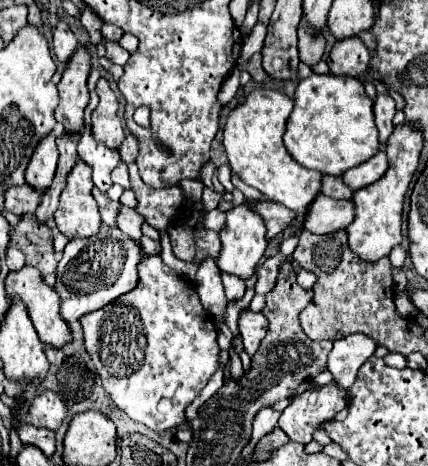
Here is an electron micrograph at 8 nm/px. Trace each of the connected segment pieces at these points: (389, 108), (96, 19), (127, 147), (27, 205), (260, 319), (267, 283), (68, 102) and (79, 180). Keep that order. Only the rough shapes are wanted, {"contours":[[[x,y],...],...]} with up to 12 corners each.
{"contours":[[[386,94],[374,100],[378,138],[386,146],[396,112],[394,100]],[[86,8],[80,16],[82,26],[90,34],[90,42],[102,40],[104,20]],[[128,134],[118,152],[122,162],[138,156],[138,138]],[[28,184],[6,192],[6,212],[34,214],[40,194]],[[244,310],[238,320],[244,350],[248,356],[258,352],[268,332],[262,312]],[[272,256],[258,268],[256,294],[274,288],[284,256]],[[78,46],[58,82],[56,120],[82,130],[92,64]],[[88,164],[66,178],[56,226],[68,238],[102,224]]]}

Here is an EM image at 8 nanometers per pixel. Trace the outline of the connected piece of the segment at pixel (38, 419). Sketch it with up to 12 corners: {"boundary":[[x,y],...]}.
{"boundary":[[46,390],[32,400],[28,422],[58,430],[64,400]]}

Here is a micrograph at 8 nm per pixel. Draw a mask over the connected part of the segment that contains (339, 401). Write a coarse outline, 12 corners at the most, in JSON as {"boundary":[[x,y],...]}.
{"boundary":[[336,384],[296,394],[278,426],[308,444],[318,426],[346,406]]}

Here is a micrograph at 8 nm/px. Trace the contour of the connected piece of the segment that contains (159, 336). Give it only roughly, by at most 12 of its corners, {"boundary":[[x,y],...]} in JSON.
{"boundary":[[144,254],[82,316],[114,404],[164,432],[220,368],[194,284]]}

